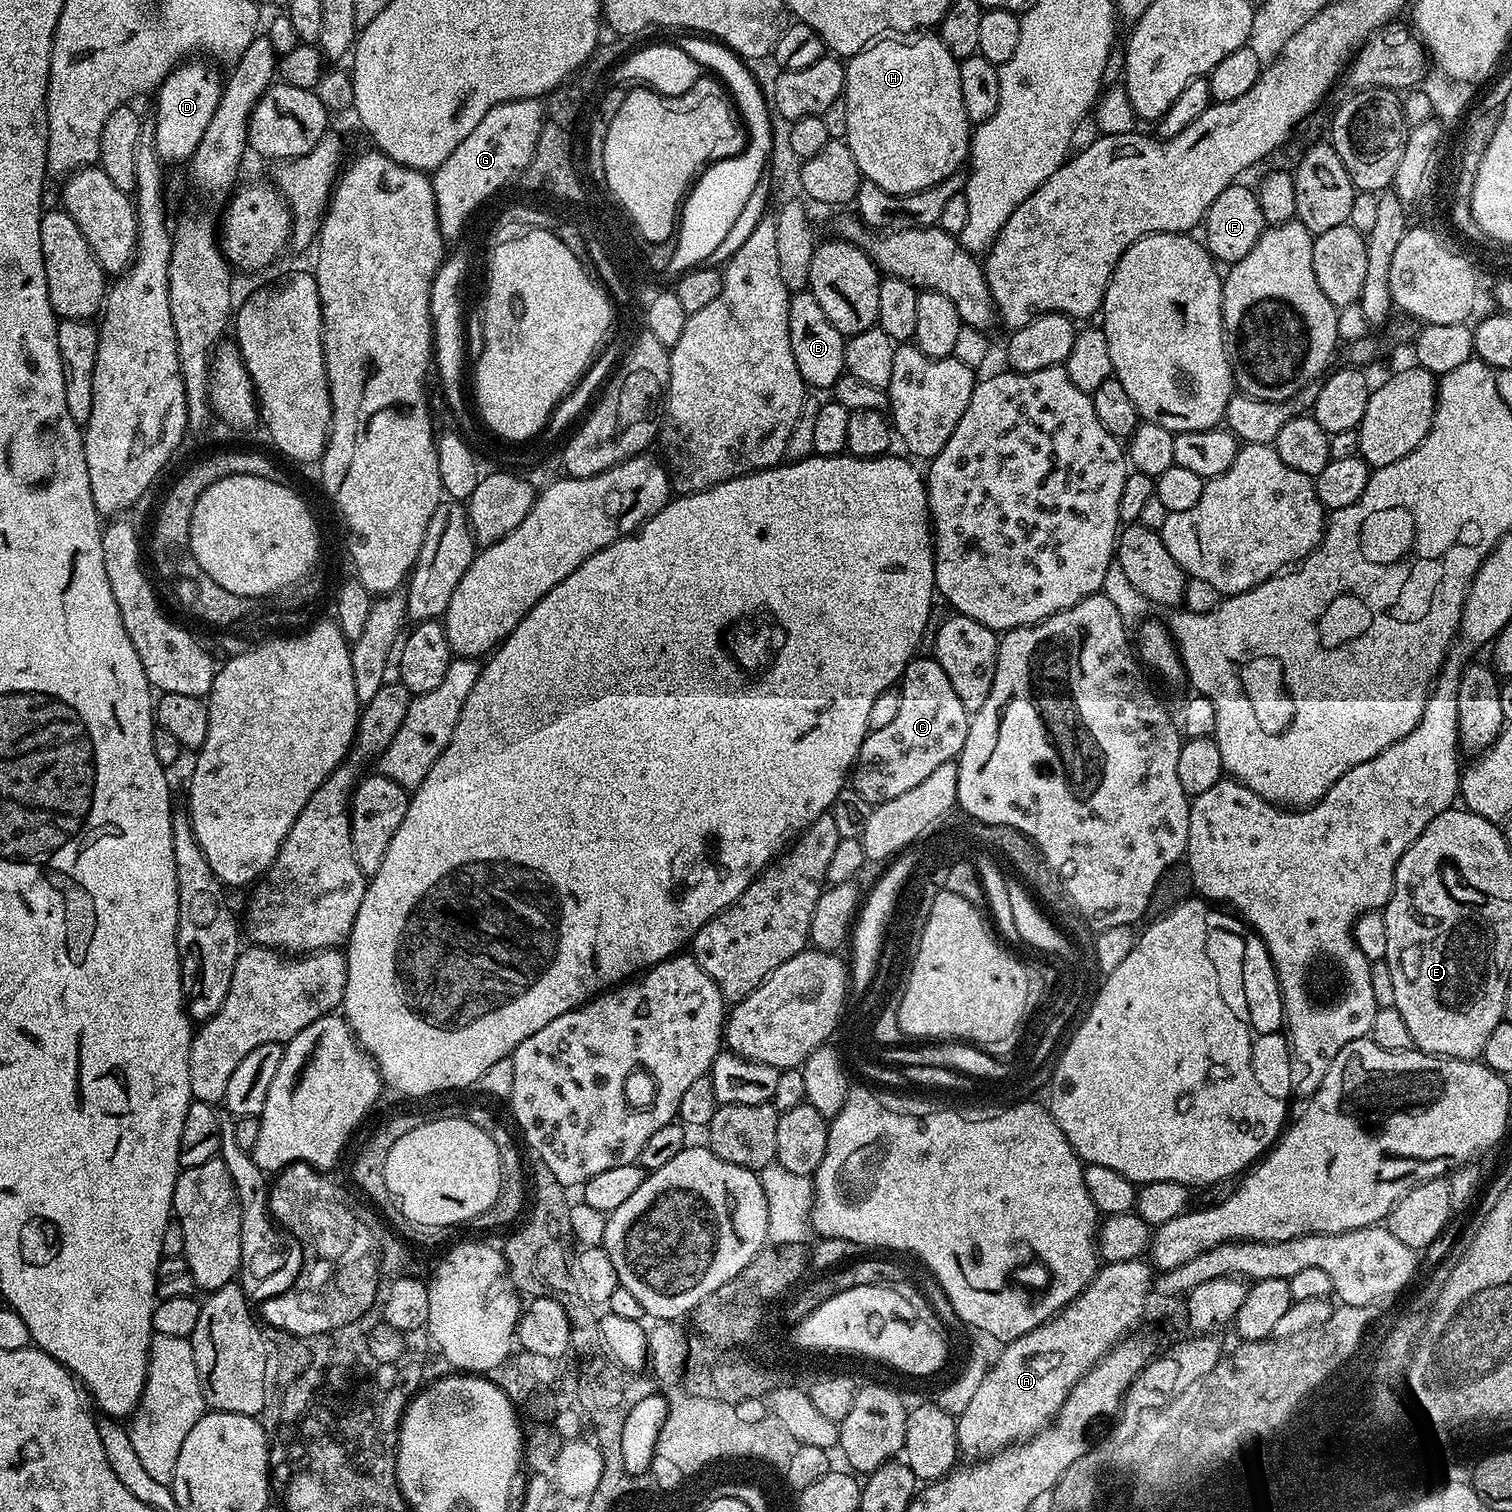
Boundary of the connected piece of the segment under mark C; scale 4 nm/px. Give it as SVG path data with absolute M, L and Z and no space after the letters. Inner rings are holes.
M931 655L922 656L909 660L899 681L902 703L898 705L898 715L882 730L869 732L852 766L850 787L874 806L914 790L938 766L953 763L966 742L970 713L954 694L946 670Z

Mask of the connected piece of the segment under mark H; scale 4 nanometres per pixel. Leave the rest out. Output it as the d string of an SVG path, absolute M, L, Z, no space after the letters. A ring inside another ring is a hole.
M920 34L912 39L881 38L847 61L844 69L844 95L842 97L846 106L846 130L848 131L846 143L854 154L854 162L858 162L860 174L864 180L874 182L882 190L891 192L893 196L909 196L911 192L921 192L955 175L963 164L965 167L970 156L970 121L966 114L966 106L962 106L962 82L958 82L959 69L959 63L952 57L950 50L946 50L946 46L936 34Z

